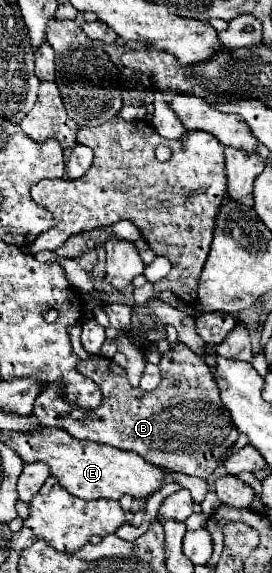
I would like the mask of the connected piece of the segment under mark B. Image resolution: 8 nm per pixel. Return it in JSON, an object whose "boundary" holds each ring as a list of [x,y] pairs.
{"boundary":[[[176,343],[162,355],[162,383],[154,391],[132,387],[126,371],[102,355],[80,359],[76,369],[100,387],[102,403],[96,409],[82,409],[64,399],[64,385],[62,381],[56,381],[44,387],[34,401],[34,415],[46,427],[64,429],[76,439],[90,439],[134,451],[152,465],[202,479],[214,473],[222,463],[226,449],[234,447],[238,439],[238,429],[228,419],[228,409],[224,403],[214,403],[214,395],[220,395],[220,391],[208,365],[182,343]]]}

